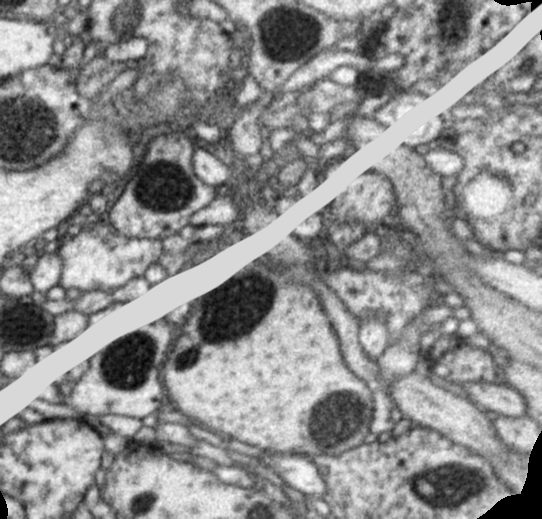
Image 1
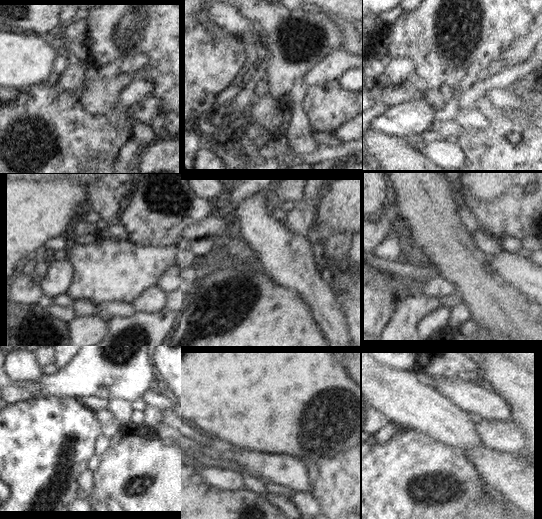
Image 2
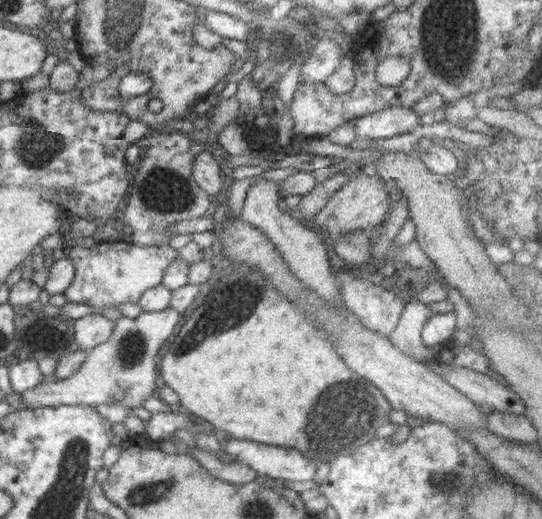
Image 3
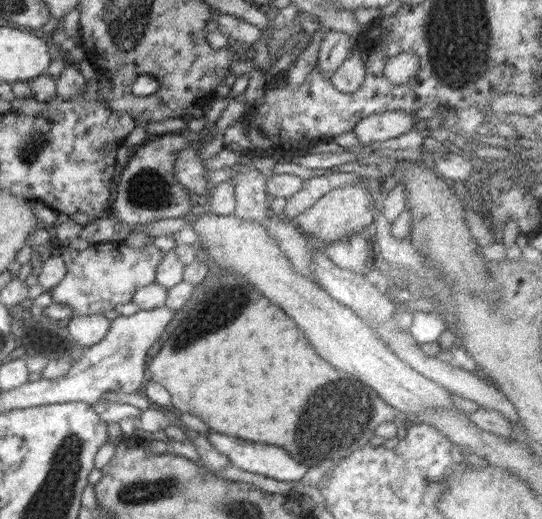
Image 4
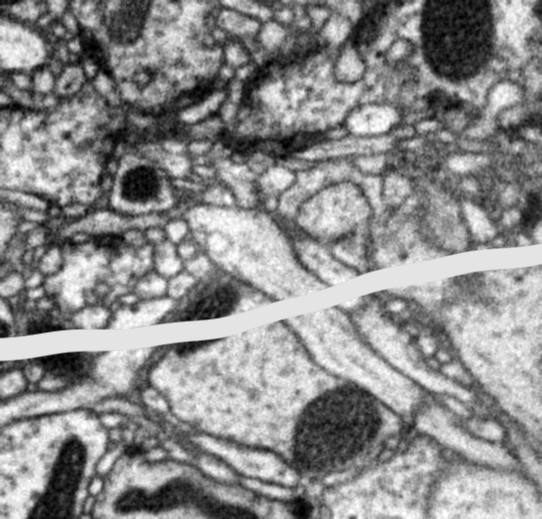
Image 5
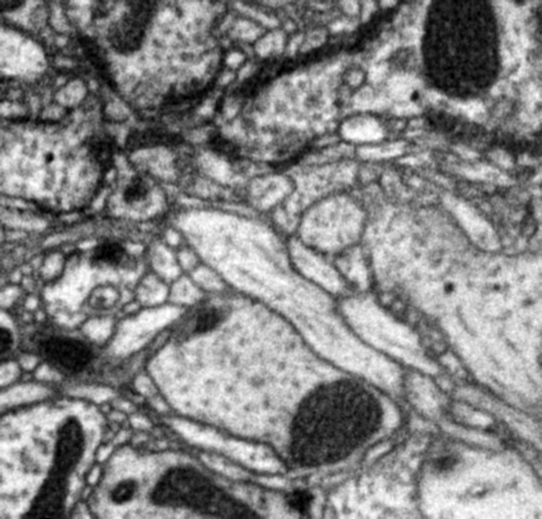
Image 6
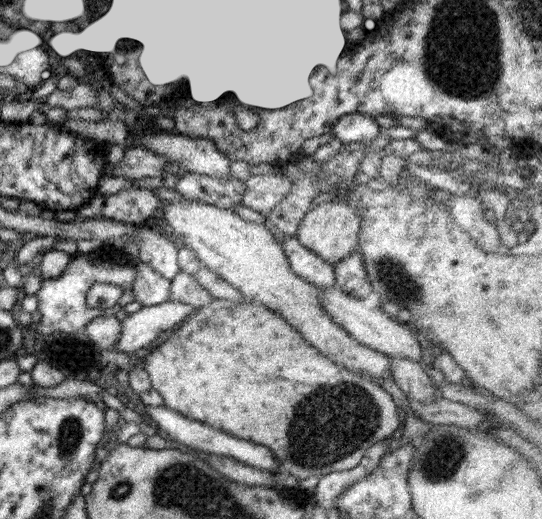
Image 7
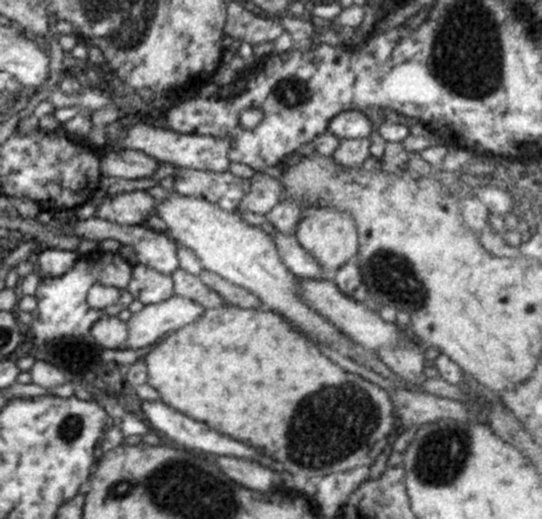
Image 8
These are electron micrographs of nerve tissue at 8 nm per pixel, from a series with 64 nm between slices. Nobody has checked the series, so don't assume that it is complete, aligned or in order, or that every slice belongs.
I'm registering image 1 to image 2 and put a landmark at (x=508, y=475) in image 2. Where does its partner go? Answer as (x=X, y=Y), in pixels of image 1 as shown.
(x=518, y=471)

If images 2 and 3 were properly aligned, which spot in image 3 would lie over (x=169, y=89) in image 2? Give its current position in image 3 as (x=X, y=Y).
(x=163, y=83)

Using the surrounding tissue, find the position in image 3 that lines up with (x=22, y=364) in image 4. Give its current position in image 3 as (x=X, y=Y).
(x=30, y=365)

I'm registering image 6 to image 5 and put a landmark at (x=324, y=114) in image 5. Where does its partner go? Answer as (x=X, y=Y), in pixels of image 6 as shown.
(x=325, y=121)

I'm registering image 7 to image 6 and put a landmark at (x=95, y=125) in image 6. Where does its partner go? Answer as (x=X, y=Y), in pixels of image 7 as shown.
(x=95, y=125)

